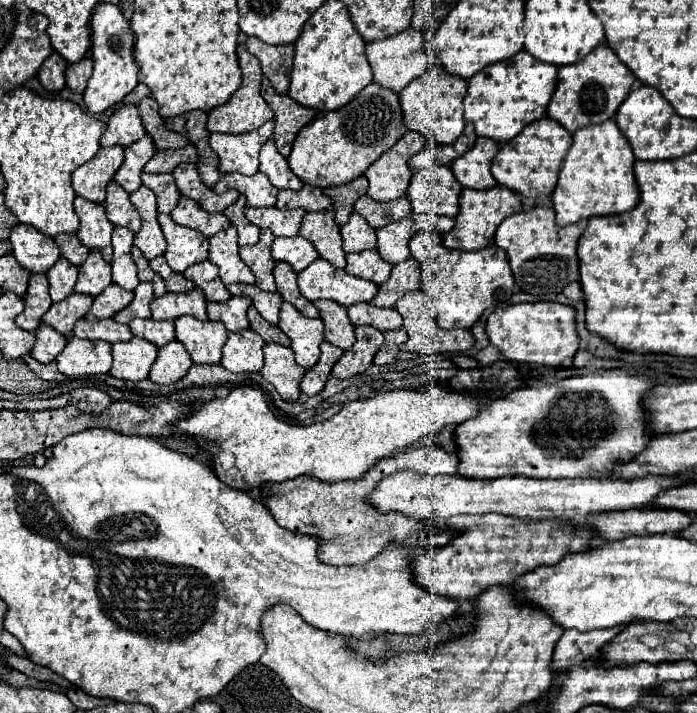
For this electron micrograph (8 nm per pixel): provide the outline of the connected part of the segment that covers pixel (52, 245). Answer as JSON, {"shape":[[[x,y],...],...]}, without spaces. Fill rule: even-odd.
{"shape":[[[16,225],[10,233],[10,243],[16,261],[32,273],[46,273],[60,259],[56,241],[32,225]]]}

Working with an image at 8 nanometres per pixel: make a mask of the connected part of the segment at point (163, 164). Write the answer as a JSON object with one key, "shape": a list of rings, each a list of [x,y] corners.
{"shape":[[[186,145],[182,149],[166,149],[166,151],[156,151],[154,157],[144,165],[146,173],[172,173],[176,169],[178,163],[188,161],[188,163],[196,163],[196,147],[194,145]]]}

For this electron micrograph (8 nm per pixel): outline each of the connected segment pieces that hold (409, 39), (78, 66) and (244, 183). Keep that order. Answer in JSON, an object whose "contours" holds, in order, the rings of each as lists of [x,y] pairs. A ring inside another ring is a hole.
{"contours":[[[[406,29],[392,37],[366,43],[366,57],[374,71],[374,81],[394,93],[400,93],[412,79],[420,77],[428,69],[424,39],[422,39],[422,33],[416,29]]],[[[86,57],[86,59],[78,61],[78,63],[68,65],[68,69],[66,69],[66,85],[68,85],[74,93],[84,93],[86,81],[88,81],[88,77],[92,75],[92,65],[94,65],[94,63],[92,63],[90,57]]],[[[258,171],[254,175],[228,173],[216,185],[216,193],[226,193],[226,189],[236,189],[246,197],[246,205],[250,207],[274,207],[278,189],[268,181],[268,177]]]]}

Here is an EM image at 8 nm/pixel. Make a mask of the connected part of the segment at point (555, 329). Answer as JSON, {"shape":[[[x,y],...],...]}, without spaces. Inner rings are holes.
{"shape":[[[556,301],[520,303],[490,313],[486,321],[486,333],[494,347],[504,359],[516,363],[534,363],[544,367],[570,367],[578,351],[578,331],[576,331],[576,309],[572,305],[562,305]]]}

